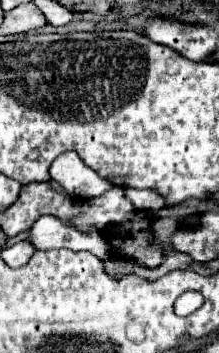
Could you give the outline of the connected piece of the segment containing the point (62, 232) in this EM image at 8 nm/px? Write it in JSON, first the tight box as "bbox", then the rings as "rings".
{"bbox":[28,216,112,260],"rings":[[[42,216],[30,228],[28,242],[36,250],[50,250],[50,248],[68,248],[68,250],[88,250],[96,254],[100,260],[108,260],[112,255],[112,247],[107,238],[99,232],[84,234],[72,226],[66,226],[60,218]]]}

